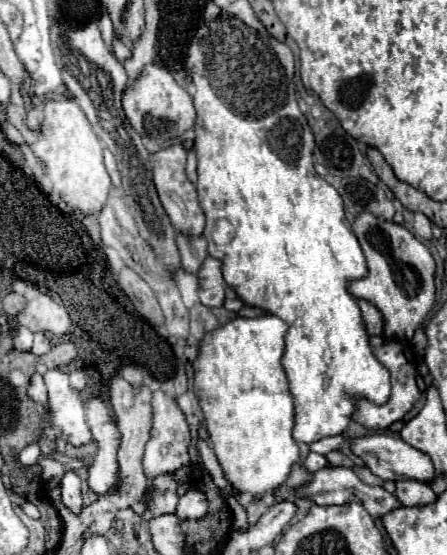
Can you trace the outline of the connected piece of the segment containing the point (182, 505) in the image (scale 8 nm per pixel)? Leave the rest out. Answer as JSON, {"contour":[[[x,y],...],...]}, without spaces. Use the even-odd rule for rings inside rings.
{"contour":[[[188,490],[180,496],[176,506],[176,516],[180,520],[200,520],[206,516],[206,496],[200,490]]]}

